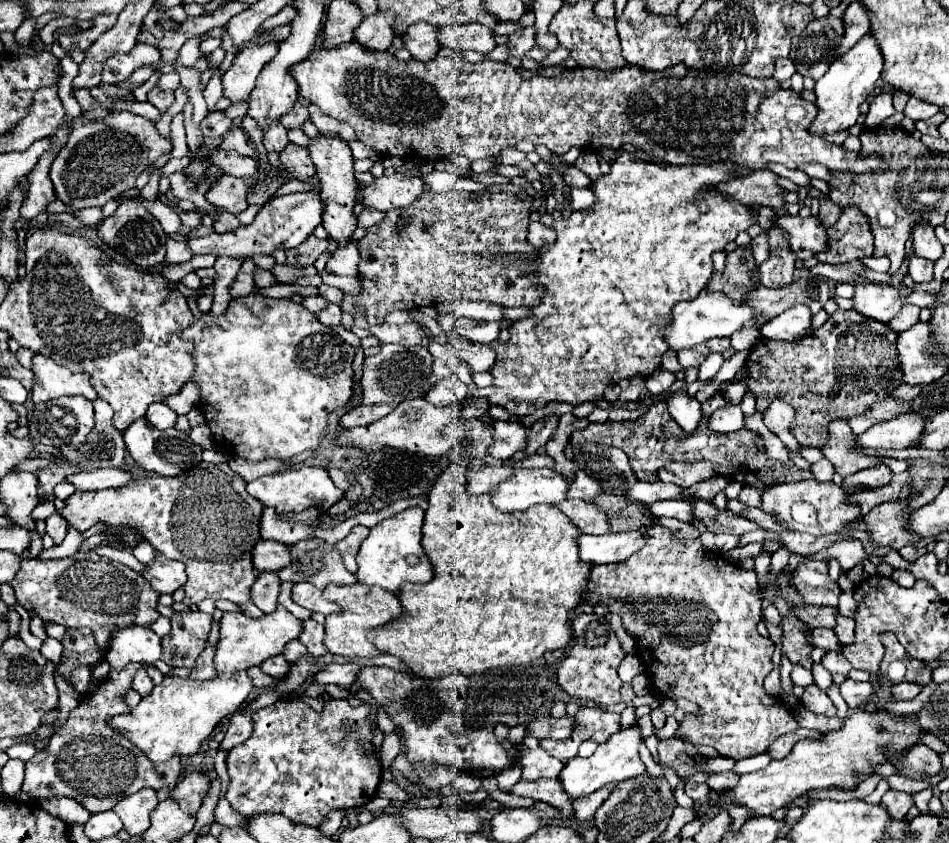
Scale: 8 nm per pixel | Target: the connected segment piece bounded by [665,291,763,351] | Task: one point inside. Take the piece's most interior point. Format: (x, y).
(709, 315)

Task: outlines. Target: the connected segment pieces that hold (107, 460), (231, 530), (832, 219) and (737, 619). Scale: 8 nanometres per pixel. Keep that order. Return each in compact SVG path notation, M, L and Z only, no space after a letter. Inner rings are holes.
M95 399L93 407L97 411L97 419L95 429L87 437L87 443L81 449L61 447L61 453L63 457L85 457L87 471L101 467L119 467L125 461L125 443L123 433L113 429L113 409L103 399Z
M201 463L177 477L145 477L135 475L129 485L123 489L103 489L103 491L75 491L73 497L65 499L63 517L67 523L75 529L91 529L99 521L107 521L111 525L123 525L125 521L129 525L137 525L143 537L165 557L177 559L185 563L187 569L187 581L181 587L185 591L183 603L189 607L195 607L203 599L227 599L239 605L239 609L247 617L261 617L261 609L253 605L251 601L251 585L255 583L255 567L251 561L253 545L261 539L259 535L259 523L261 523L263 505L255 497L251 497L245 491L245 481L241 475L237 475L227 463Z
M821 199L821 211L819 211L819 219L823 225L827 227L833 227L837 223L837 217L841 215L841 207L835 205L833 201L829 199Z
M655 525L647 531L649 539L647 539L647 545L633 553L629 559L617 563L617 565L595 565L593 571L591 571L591 577L589 577L589 583L587 583L587 589L585 589L585 599L589 603L603 603L603 605L609 605L611 611L619 613L621 619L623 619L623 627L627 629L627 633L635 639L635 645L637 645L637 653L639 657L643 659L643 665L645 665L645 671L651 679L651 683L657 687L657 691L669 699L677 699L677 697L685 697L685 699L691 699L699 705L701 709L701 715L685 715L677 733L687 737L691 743L695 745L711 745L715 747L721 755L725 757L735 757L735 759L745 759L745 757L753 757L753 755L759 755L763 753L779 735L785 735L785 733L791 733L797 729L797 721L795 717L785 709L785 705L781 703L779 697L771 697L763 691L763 679L769 675L769 671L773 669L771 665L771 655L775 651L775 645L769 637L761 637L757 633L757 623L761 621L763 613L761 613L761 597L759 597L759 585L757 585L757 575L755 571L747 571L747 569L741 569L737 567L735 563L729 563L725 557L717 555L717 553L711 553L707 549L701 547L699 539L695 541L673 541L669 537L669 529L663 527L663 525ZM701 597L711 597L705 605L701 605Z

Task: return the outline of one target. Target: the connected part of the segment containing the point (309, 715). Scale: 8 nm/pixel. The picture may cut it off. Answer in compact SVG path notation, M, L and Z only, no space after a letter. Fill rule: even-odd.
M335 697L323 703L323 711L315 711L301 699L281 699L255 711L253 735L245 743L233 747L227 755L229 787L225 799L229 799L231 807L243 817L277 813L289 817L295 825L309 827L319 827L329 811L357 809L367 805L371 799L375 799L383 773L381 759L373 747L375 721L371 721L371 713L377 713L377 707L367 701L353 707L347 699Z

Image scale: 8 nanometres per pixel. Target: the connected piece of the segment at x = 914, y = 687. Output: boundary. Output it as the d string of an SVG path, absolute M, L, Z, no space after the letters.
M903 681L903 683L893 685L893 697L895 697L897 701L899 701L899 699L909 701L909 699L917 697L919 691L921 691L921 687L919 687L917 683L907 683L907 681Z

